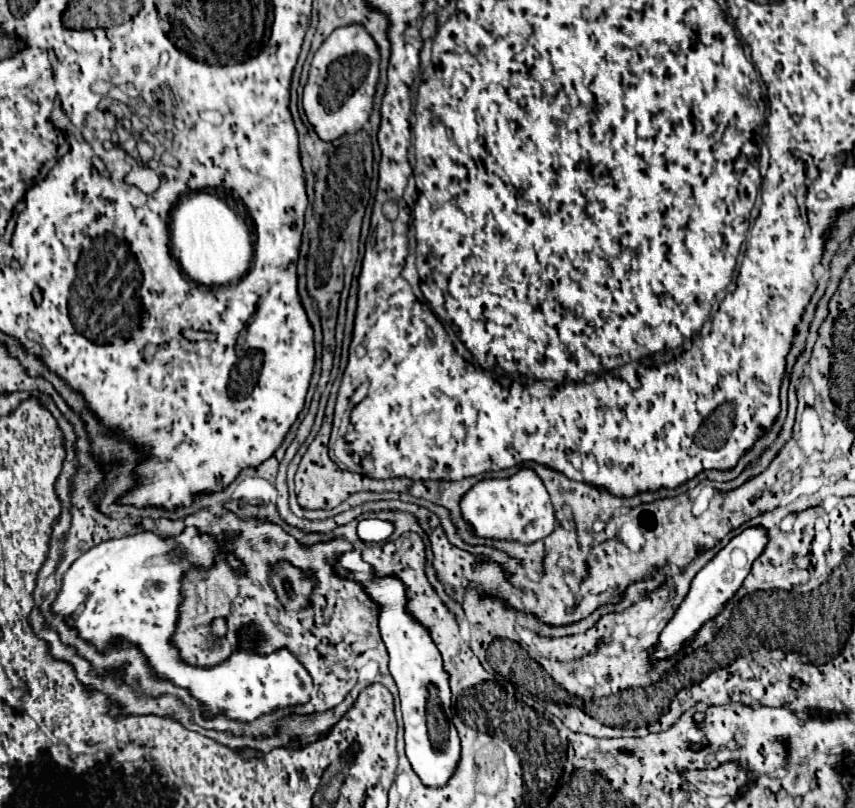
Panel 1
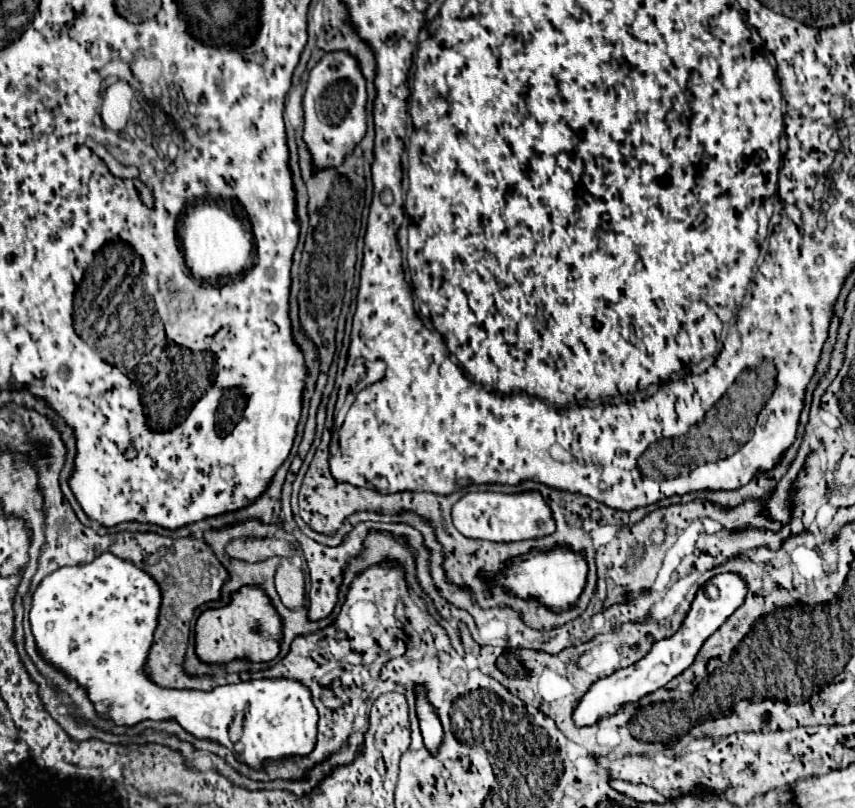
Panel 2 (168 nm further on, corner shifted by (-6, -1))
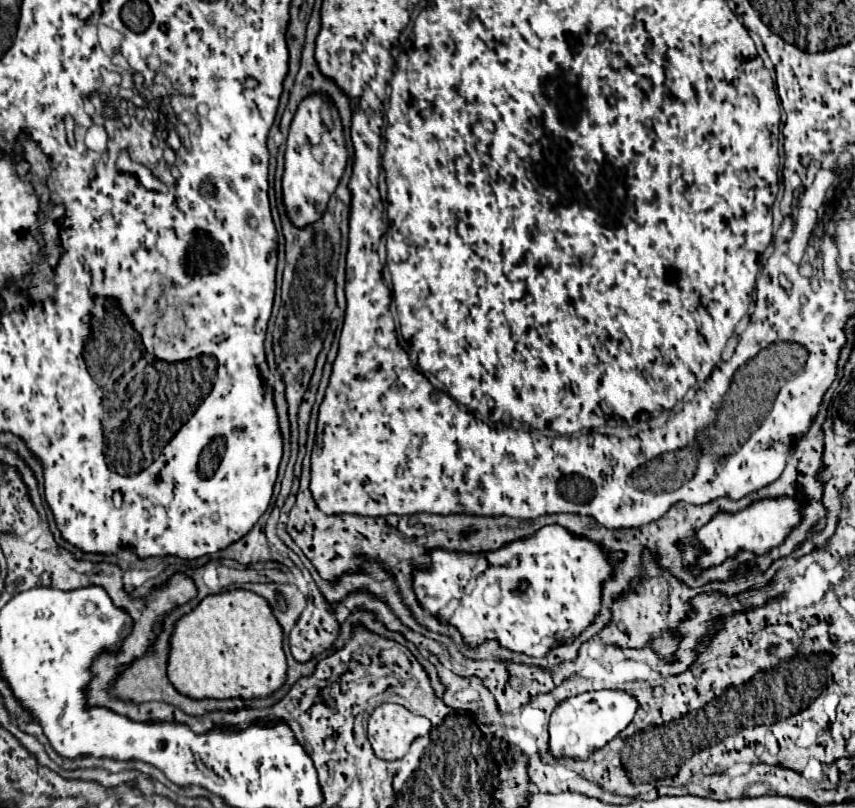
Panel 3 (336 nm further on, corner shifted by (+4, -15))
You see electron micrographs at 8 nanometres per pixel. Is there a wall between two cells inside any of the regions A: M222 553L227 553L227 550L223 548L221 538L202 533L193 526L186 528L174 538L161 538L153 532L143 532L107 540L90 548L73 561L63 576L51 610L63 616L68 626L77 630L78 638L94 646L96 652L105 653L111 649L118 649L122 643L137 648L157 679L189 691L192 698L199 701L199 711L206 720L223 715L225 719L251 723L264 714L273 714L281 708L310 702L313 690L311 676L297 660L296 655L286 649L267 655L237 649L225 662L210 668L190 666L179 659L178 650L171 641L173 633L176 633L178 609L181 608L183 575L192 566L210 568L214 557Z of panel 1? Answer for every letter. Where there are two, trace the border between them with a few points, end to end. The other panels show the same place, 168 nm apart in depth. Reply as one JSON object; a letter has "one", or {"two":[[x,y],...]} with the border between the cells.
{"A":"one"}

